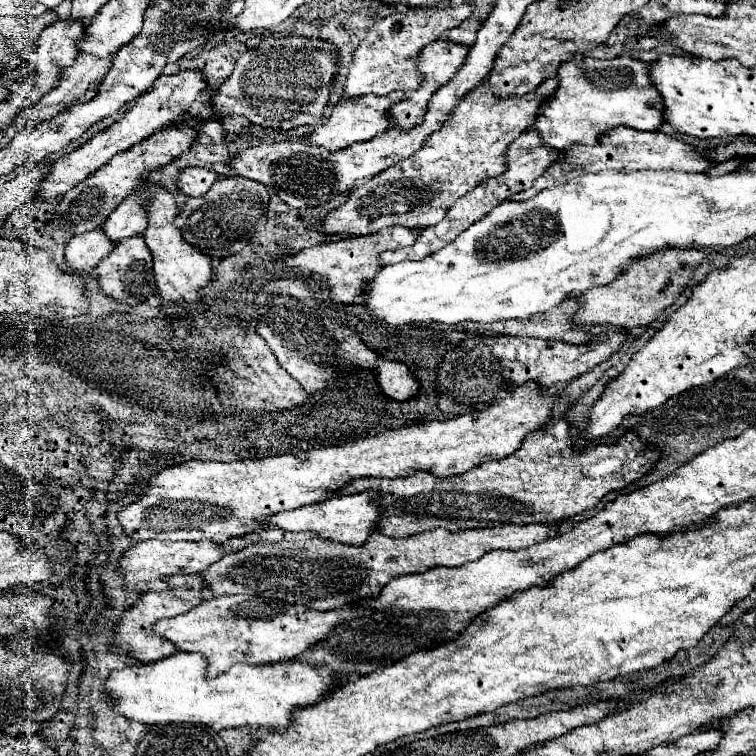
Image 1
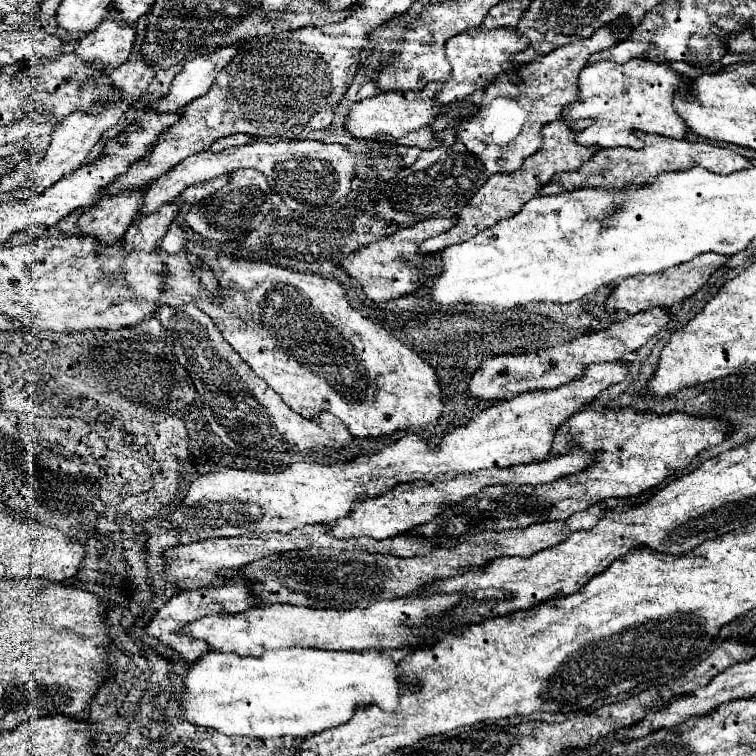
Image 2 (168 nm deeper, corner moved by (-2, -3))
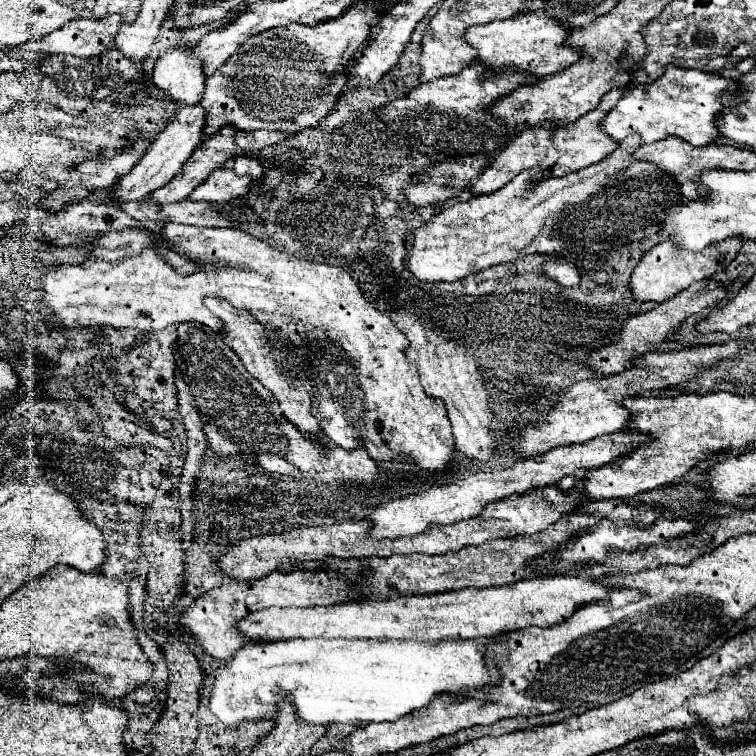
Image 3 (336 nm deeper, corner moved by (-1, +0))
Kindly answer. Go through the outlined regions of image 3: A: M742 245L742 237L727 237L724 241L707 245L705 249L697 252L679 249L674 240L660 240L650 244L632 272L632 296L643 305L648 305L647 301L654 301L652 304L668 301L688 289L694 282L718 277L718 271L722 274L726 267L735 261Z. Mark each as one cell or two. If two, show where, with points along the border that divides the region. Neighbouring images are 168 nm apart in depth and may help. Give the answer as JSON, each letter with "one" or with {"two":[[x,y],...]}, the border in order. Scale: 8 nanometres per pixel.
{"A":"one"}

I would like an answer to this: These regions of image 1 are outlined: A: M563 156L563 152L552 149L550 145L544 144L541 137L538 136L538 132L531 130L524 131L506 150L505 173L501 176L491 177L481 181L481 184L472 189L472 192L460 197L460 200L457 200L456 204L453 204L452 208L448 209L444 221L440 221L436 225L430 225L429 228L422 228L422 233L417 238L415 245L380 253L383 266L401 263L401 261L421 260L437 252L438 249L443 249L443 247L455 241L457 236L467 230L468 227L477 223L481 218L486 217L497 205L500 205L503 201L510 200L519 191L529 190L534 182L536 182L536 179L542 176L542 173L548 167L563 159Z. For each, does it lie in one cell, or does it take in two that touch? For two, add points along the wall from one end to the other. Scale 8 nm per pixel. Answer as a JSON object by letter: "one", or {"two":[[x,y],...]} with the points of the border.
{"A":"one"}

